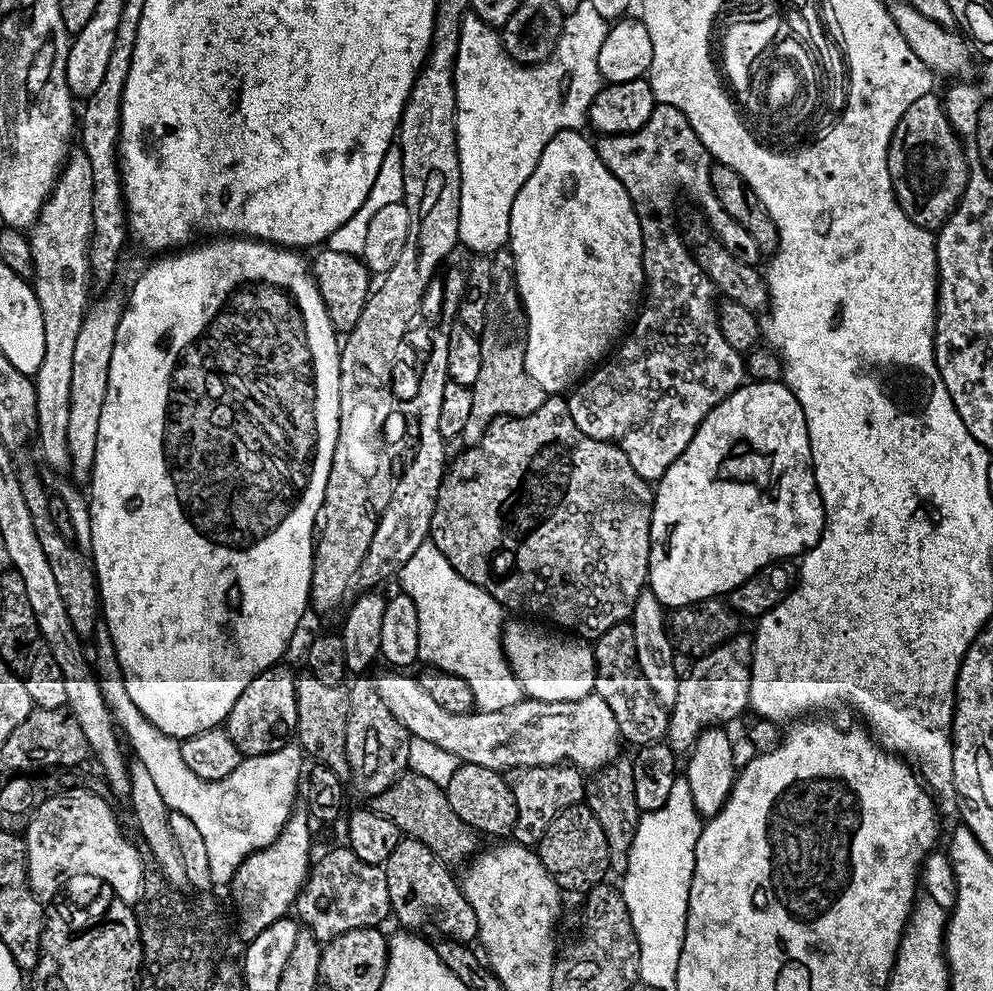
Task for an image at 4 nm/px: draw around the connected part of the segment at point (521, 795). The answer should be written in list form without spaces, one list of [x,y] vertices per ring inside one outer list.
[[[567,762],[533,768],[513,768],[507,773],[506,779],[516,803],[516,825],[510,836],[515,843],[525,846],[539,845],[542,834],[546,826],[550,826],[552,819],[562,810],[581,803],[586,796],[586,780],[581,769],[573,768]]]

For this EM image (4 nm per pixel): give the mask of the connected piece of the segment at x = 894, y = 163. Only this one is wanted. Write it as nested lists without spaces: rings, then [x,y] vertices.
[[[935,91],[910,102],[910,110],[895,121],[888,147],[892,189],[901,210],[918,226],[939,229],[960,204],[968,181],[968,163],[961,137],[952,130],[944,101]]]

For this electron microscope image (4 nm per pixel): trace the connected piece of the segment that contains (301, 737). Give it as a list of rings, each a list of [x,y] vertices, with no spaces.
[[[300,674],[296,677],[296,693],[298,722],[295,739],[315,763],[326,765],[330,770],[334,770],[334,774],[338,774],[340,780],[347,781],[352,774],[346,758],[346,722],[350,714],[349,689],[344,684],[326,686],[326,682],[318,682],[318,678],[311,674]]]

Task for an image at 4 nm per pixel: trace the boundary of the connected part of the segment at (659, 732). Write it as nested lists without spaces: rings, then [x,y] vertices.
[[[631,623],[610,626],[601,636],[595,637],[594,655],[596,658],[595,695],[610,706],[614,713],[614,722],[618,722],[618,730],[625,741],[632,746],[641,744],[659,744],[668,734],[669,709],[663,708],[654,698],[654,690],[650,690],[650,682],[642,674],[638,666],[638,650],[634,650],[634,630]]]

